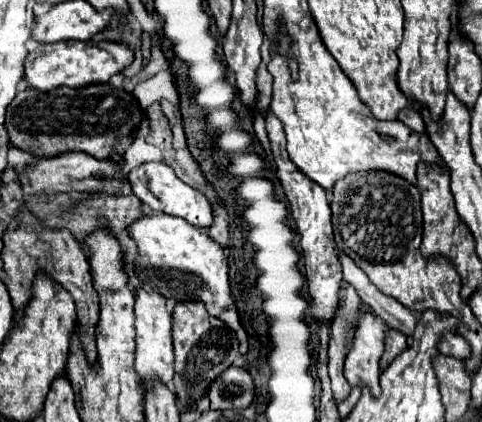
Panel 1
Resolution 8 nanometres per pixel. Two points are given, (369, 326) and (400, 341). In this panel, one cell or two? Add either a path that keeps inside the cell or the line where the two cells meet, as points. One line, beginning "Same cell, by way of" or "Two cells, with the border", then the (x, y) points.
Two cells, with the border (381, 371), (379, 362), (381, 356), (383, 355), (384, 337), (385, 334), (387, 334), (388, 329)

